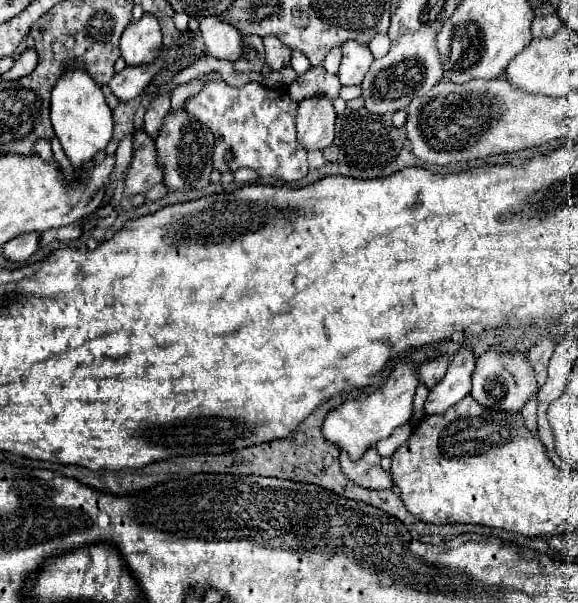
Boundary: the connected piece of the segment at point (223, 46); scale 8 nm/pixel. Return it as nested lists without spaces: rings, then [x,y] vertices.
[[[220,16],[200,18],[200,32],[206,44],[206,50],[214,58],[224,58],[234,62],[242,50],[240,34],[232,24],[226,24]]]

